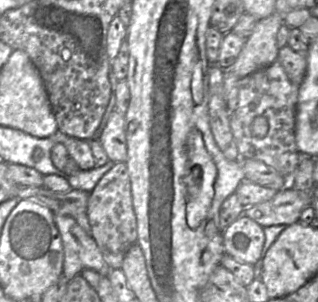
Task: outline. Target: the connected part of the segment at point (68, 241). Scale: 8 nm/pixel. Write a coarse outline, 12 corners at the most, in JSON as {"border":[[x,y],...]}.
{"border":[[55,215],[64,246],[63,276],[111,268],[75,218]]}

